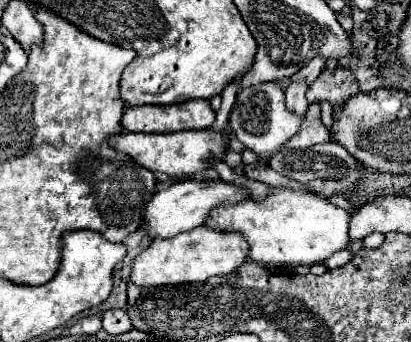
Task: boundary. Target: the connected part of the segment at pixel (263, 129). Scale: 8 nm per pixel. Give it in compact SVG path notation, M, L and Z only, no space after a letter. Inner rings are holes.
M264 82L258 86L244 88L238 94L238 100L230 114L230 128L246 148L256 152L258 156L264 156L280 152L284 144L300 132L304 120L306 114L292 114L292 110L284 106L284 92L276 82Z

